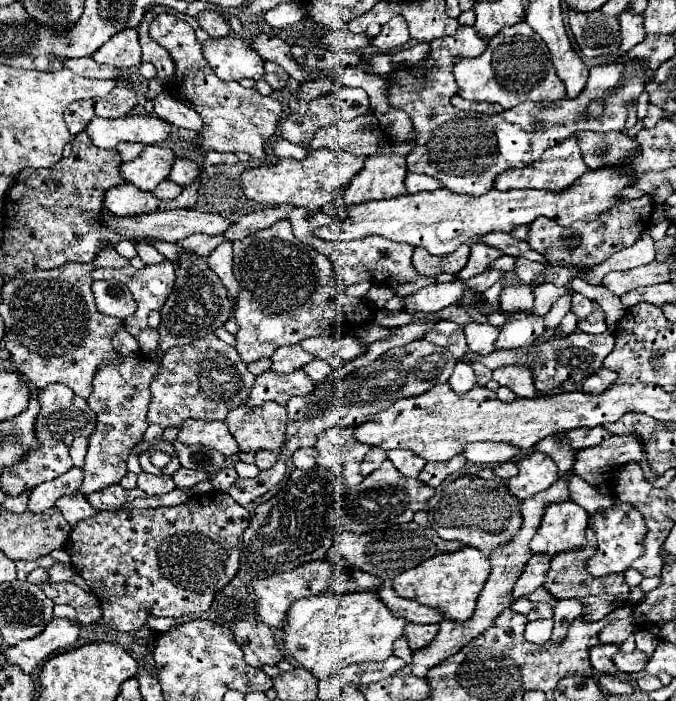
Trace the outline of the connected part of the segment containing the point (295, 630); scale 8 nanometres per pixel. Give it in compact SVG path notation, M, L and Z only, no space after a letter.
M322 593L310 599L294 601L288 613L284 649L316 679L330 677L340 669L362 661L386 661L392 655L392 643L402 637L408 621L398 617L382 603L378 593Z

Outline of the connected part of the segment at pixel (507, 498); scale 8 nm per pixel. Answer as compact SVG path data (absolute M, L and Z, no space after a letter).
M470 475L458 477L442 487L430 499L428 507L428 525L438 533L440 539L460 541L464 545L476 547L486 557L508 545L522 527L520 503L498 479L482 479Z

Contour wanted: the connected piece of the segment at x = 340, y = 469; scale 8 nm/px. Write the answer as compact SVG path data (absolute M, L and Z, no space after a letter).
M350 425L346 429L342 427L326 429L324 433L318 435L316 443L318 449L316 463L320 467L332 469L338 475L344 475L348 487L356 487L360 485L360 481L364 481L364 477L360 475L360 461L370 449L370 445L356 441L354 437L356 427L358 425Z

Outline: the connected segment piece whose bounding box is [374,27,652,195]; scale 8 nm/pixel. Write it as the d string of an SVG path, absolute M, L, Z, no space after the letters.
M460 27L454 37L444 37L444 39L432 41L428 57L422 59L418 65L414 65L414 67L398 67L396 71L392 71L388 75L374 73L386 85L386 95L388 95L390 105L396 107L396 109L402 109L412 119L414 149L406 157L408 171L410 173L432 175L432 177L440 179L446 189L450 189L454 193L466 193L466 195L488 193L494 187L494 179L502 171L534 163L538 157L542 157L542 153L548 147L564 141L566 137L574 135L576 131L584 131L584 129L588 129L588 131L604 131L604 133L606 131L624 131L628 107L640 97L640 93L644 91L644 81L650 79L650 75L652 75L652 73L648 73L646 77L632 77L630 81L624 81L622 89L606 99L606 109L604 109L600 121L578 121L578 117L574 117L574 113L586 109L586 101L590 101L594 97L606 97L606 91L610 91L614 85L620 83L622 59L618 63L612 63L612 65L596 65L596 67L592 67L588 83L586 83L586 89L572 101L560 99L560 101L552 101L552 103L522 103L522 105L518 105L514 109L508 109L508 111L502 111L498 115L478 115L478 113L466 113L466 111L454 109L450 102L452 94L457 94L458 92L458 86L454 75L452 75L454 61L460 61L464 57L476 57L476 55L480 55L486 49L486 45L488 43L482 41L474 33L474 27Z

